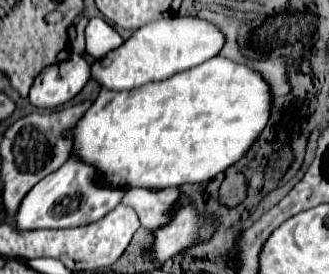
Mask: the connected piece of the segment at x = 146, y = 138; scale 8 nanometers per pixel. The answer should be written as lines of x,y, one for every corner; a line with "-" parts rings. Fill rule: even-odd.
215,56
201,66
141,88
123,92
101,90
95,104
79,120
77,128
73,128
73,150
117,188
139,186
161,190
167,186
209,182
249,152
251,144
255,144
265,130
267,120
271,118
271,108
271,86
261,72
235,64
225,56

